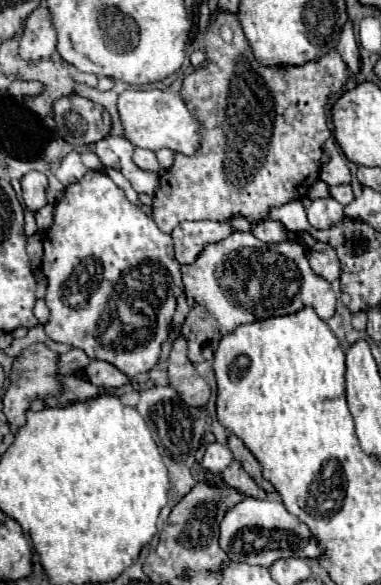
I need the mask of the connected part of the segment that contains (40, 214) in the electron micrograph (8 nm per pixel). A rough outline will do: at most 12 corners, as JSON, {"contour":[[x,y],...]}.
{"contour":[[45,205],[35,213],[39,231],[53,223],[53,205]]}

